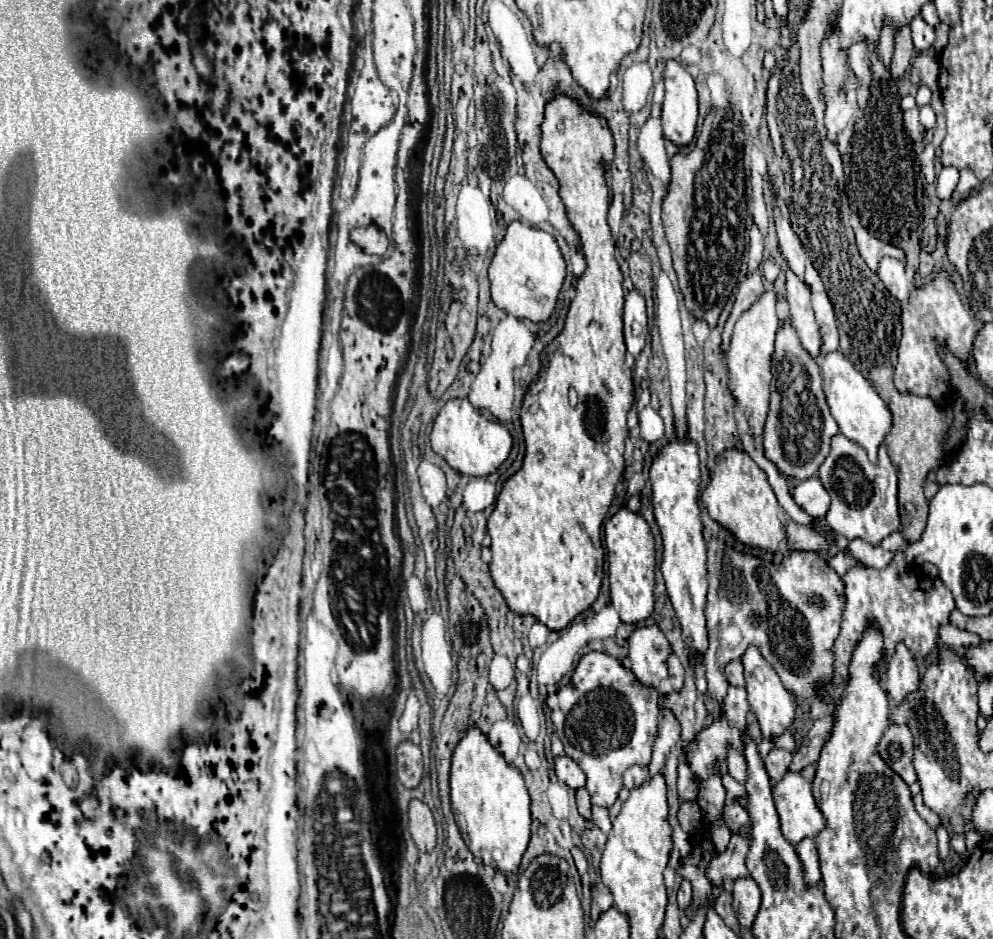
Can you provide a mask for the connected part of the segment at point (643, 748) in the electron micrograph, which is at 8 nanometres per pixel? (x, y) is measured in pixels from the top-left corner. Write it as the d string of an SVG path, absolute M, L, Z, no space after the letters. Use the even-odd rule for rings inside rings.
M602 652L584 654L570 684L548 696L546 704L554 730L564 742L566 756L584 770L588 778L586 790L594 806L608 808L616 802L622 774L628 766L648 766L658 734L658 700L660 696L654 688L640 684L626 664Z

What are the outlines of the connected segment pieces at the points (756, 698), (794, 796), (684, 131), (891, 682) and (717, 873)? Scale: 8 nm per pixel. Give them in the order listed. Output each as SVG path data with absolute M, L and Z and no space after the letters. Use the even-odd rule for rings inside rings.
M750 646L746 650L746 654L742 656L742 664L744 664L744 676L746 676L746 690L748 690L750 710L756 714L756 718L760 722L762 736L766 740L774 740L774 738L782 736L794 724L796 704L794 704L790 692L782 686L782 682L780 682L778 674L774 672L774 668L762 658L758 648Z
M788 772L772 788L776 810L782 822L782 834L790 844L798 844L804 838L816 838L824 830L826 822L816 806L812 794L812 782L802 774Z
M674 60L666 64L664 72L666 96L662 104L664 138L676 146L688 146L696 134L698 120L698 92L694 78L686 68Z
M898 642L894 656L888 664L888 678L886 678L886 692L892 698L892 702L900 704L906 694L914 692L918 688L918 662L914 654L904 646L904 642Z
M734 834L730 838L730 844L724 852L718 852L716 858L708 864L708 880L712 886L724 888L728 882L734 882L738 878L748 878L748 870L744 864L748 852L748 840L740 834Z

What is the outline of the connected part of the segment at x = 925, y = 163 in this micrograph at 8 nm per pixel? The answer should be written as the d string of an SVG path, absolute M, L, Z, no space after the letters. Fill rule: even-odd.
M928 144L928 146L924 148L924 152L922 152L918 158L924 182L927 184L934 182L936 180L934 168L934 146Z

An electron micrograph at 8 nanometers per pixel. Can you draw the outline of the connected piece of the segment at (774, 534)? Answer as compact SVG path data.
M726 448L716 458L714 472L700 498L702 504L706 504L708 514L726 526L742 544L776 552L778 542L786 538L784 510L776 500L768 476L742 448Z

